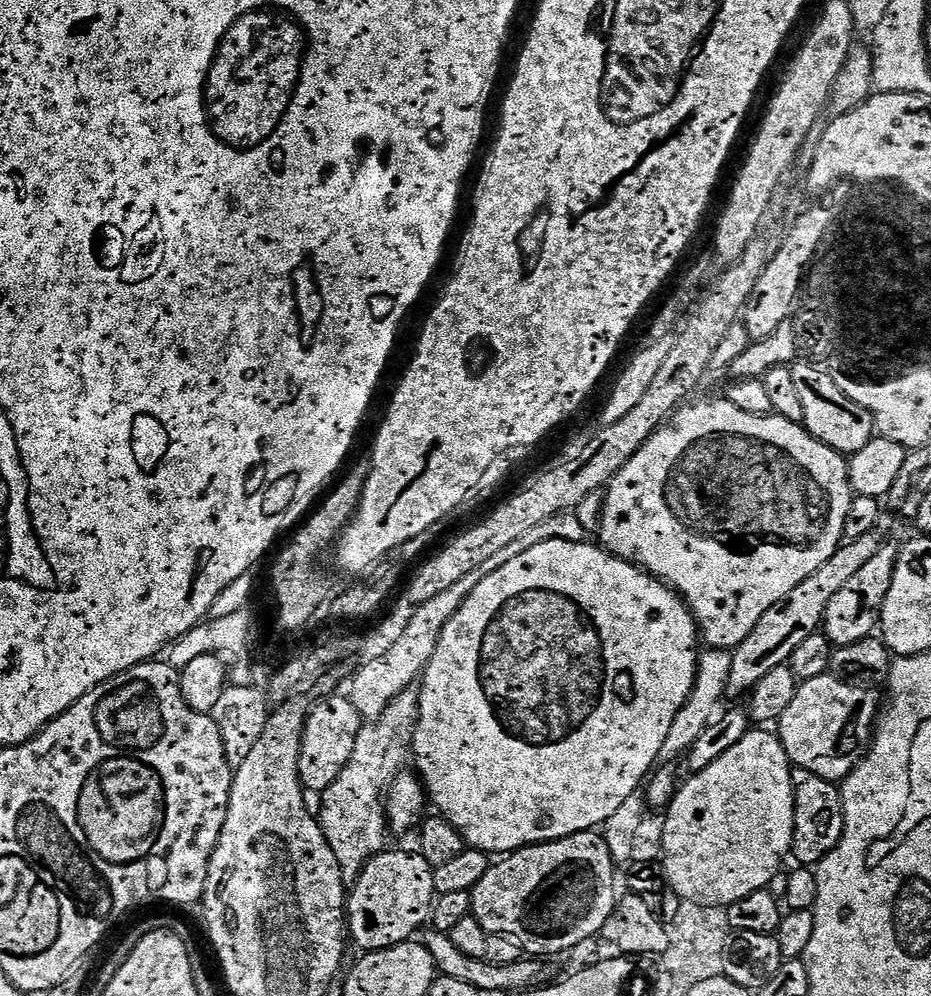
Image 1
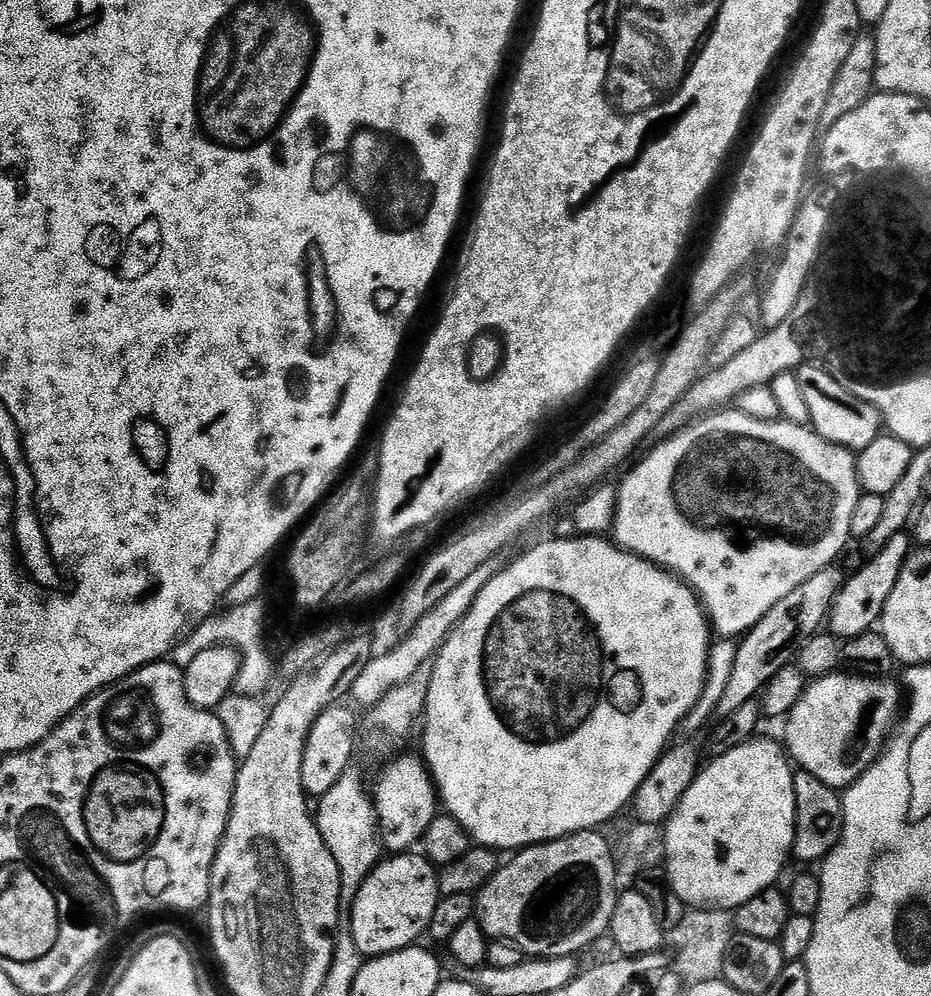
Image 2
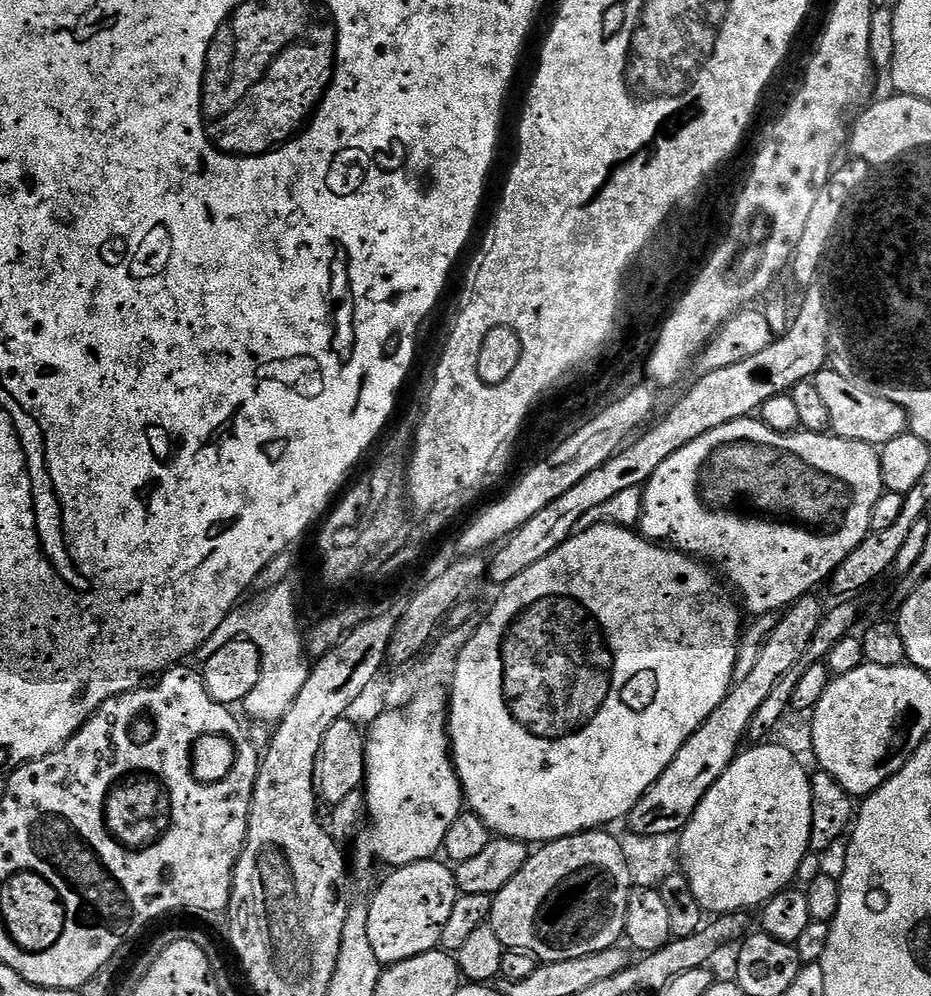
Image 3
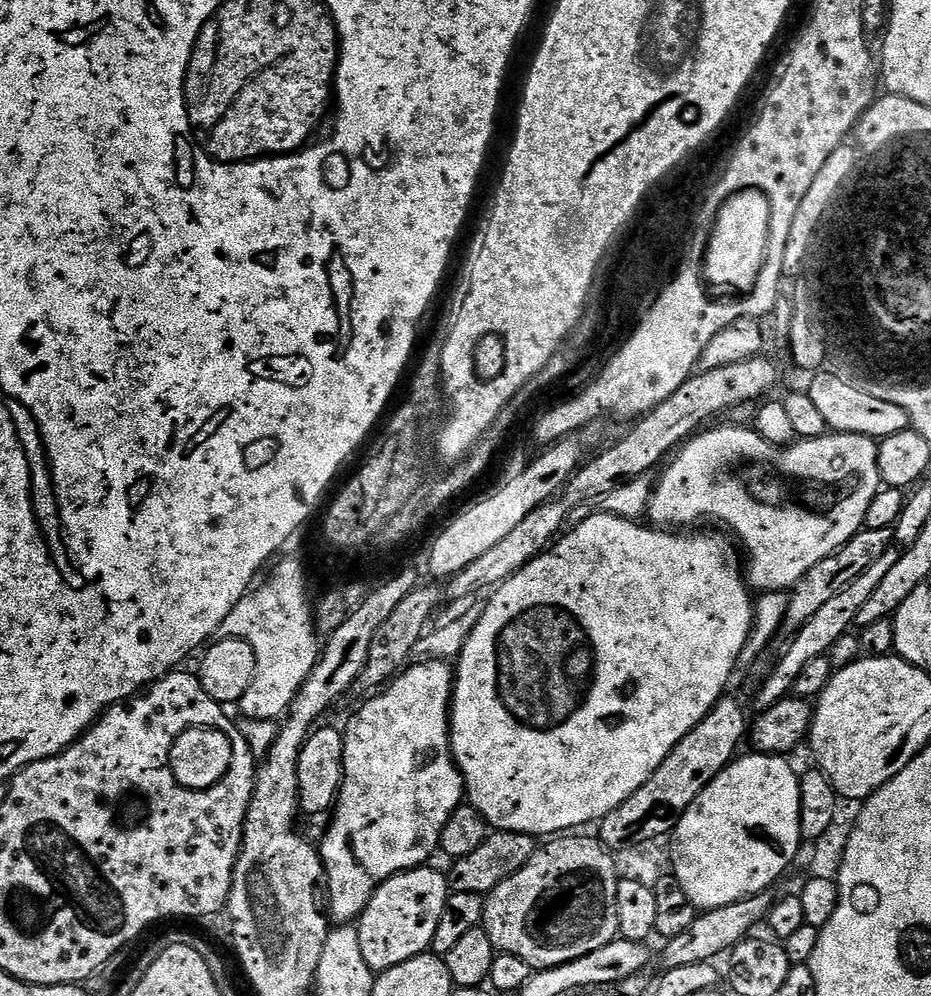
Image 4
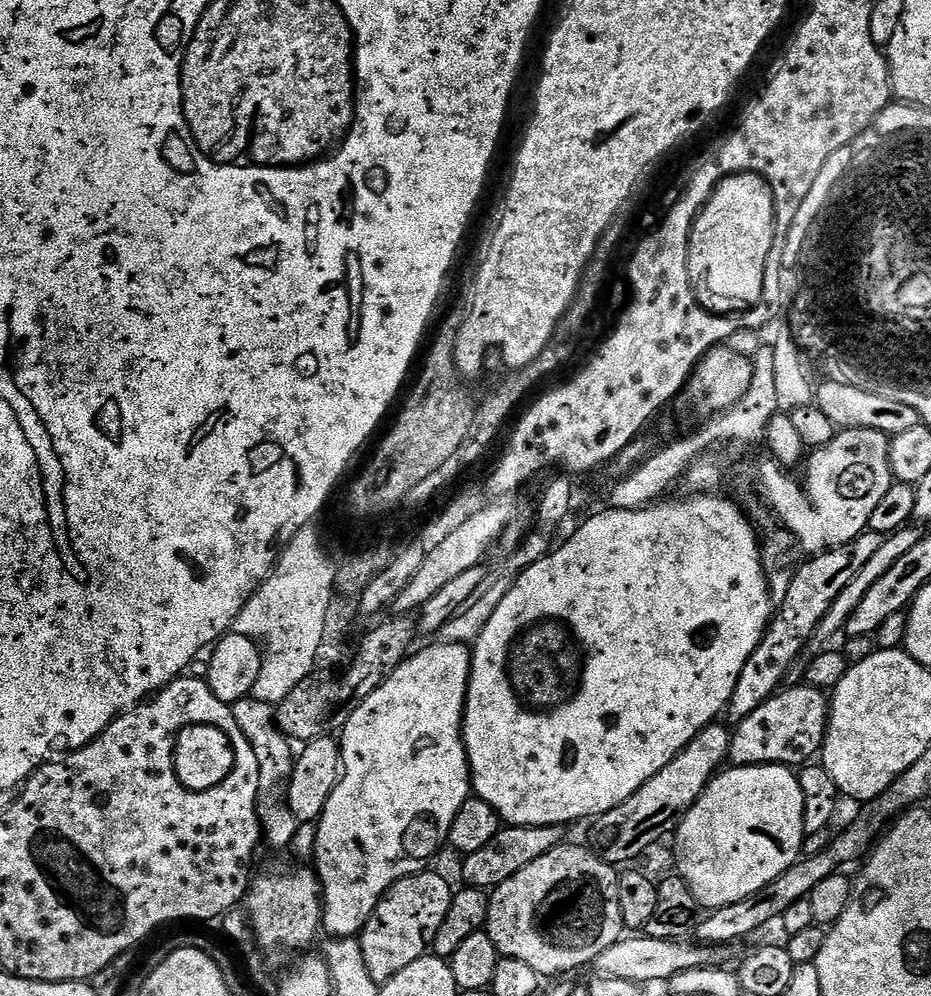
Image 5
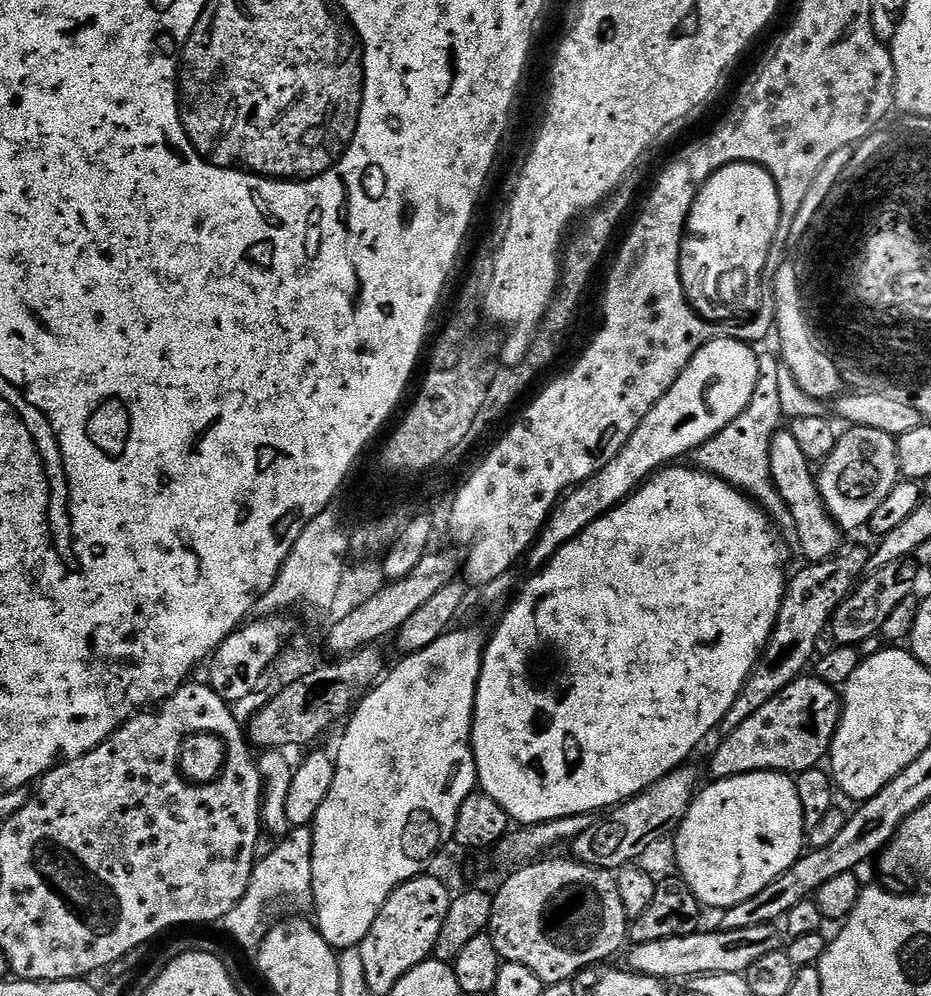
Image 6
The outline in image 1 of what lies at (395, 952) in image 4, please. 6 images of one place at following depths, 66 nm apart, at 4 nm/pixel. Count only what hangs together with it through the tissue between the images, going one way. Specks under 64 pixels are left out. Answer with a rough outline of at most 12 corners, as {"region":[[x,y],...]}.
{"region":[[384,850],[355,877],[365,953],[411,941],[438,896],[424,856]]}

